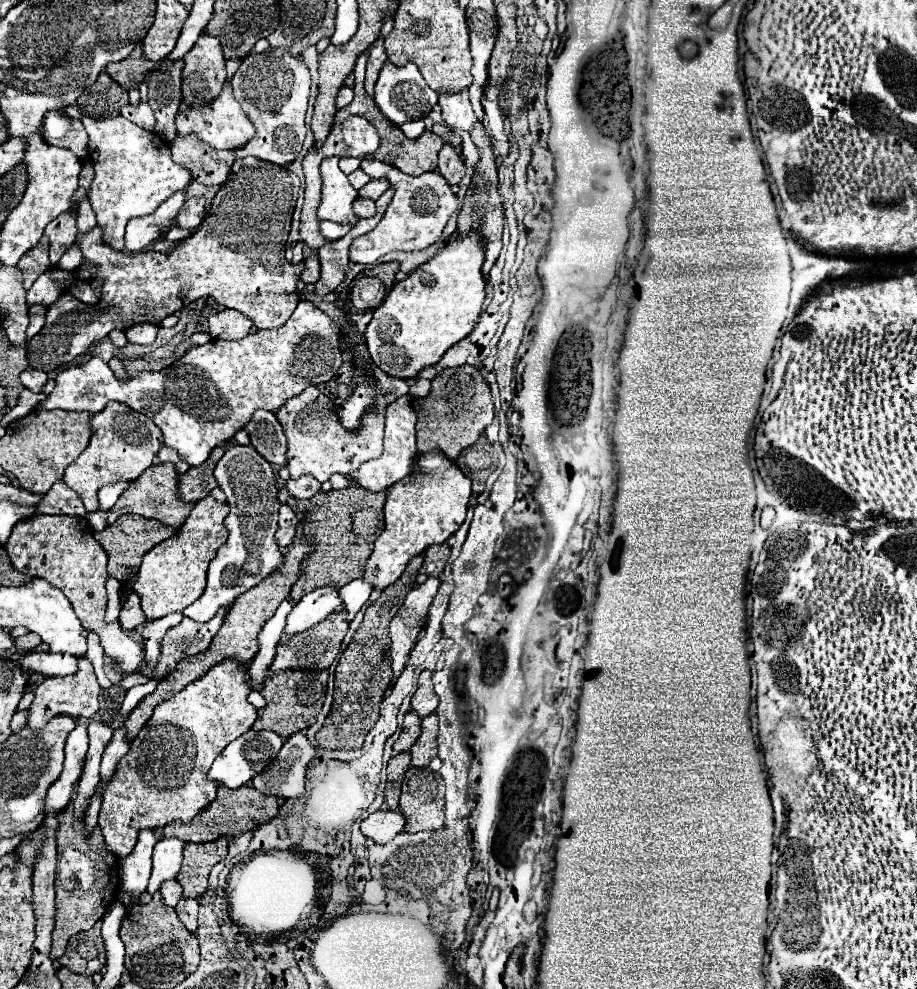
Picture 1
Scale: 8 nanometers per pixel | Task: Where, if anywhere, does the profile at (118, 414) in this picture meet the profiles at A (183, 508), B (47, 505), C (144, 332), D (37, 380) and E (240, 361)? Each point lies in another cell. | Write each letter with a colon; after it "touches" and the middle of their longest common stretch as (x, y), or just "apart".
A: touches (142, 473)
B: touches (76, 493)
C: apart
D: apart
E: touches (136, 411)

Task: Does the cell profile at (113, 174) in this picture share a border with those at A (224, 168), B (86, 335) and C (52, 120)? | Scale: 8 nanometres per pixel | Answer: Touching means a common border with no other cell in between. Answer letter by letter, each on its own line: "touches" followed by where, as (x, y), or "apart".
A: touches (179, 163)
B: touches (104, 241)
C: touches (87, 137)

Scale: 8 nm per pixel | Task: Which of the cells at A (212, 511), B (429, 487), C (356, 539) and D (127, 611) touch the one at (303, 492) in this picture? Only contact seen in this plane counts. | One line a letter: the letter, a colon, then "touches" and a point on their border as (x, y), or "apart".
A: apart
B: apart
C: touches (309, 498)
D: apart

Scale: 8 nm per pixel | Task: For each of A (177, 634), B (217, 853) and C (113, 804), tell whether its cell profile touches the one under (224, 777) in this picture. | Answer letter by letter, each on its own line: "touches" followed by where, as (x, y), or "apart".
A: apart
B: apart
C: touches (220, 753)

